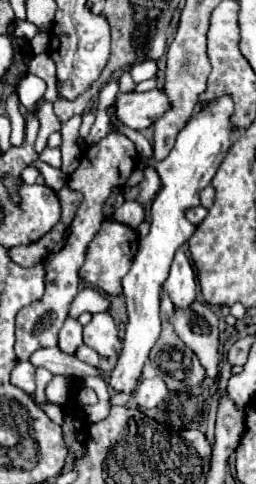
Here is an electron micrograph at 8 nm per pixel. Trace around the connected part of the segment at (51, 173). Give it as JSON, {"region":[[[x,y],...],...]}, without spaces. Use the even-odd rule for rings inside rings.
{"region":[[[34,160],[30,166],[39,170],[44,183],[54,191],[60,190],[66,184],[66,174],[62,170],[56,170],[56,168],[52,168],[52,166],[42,162],[42,160]]]}

